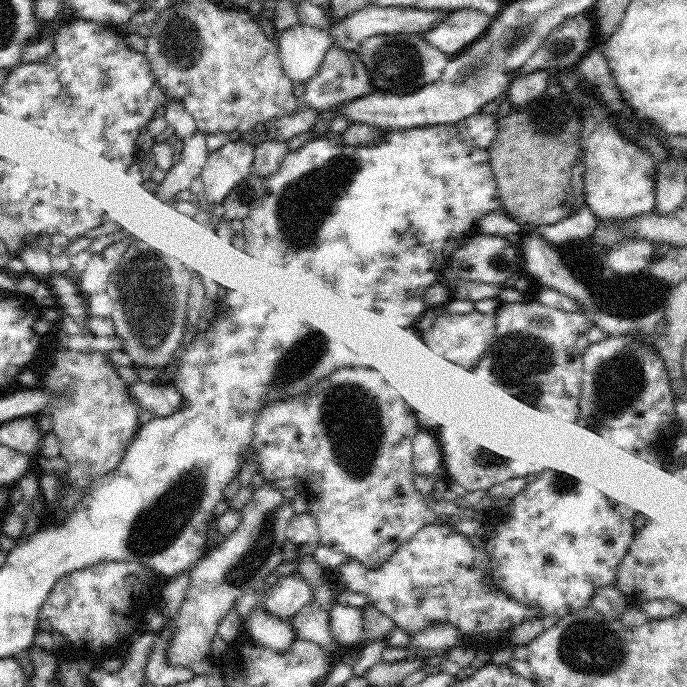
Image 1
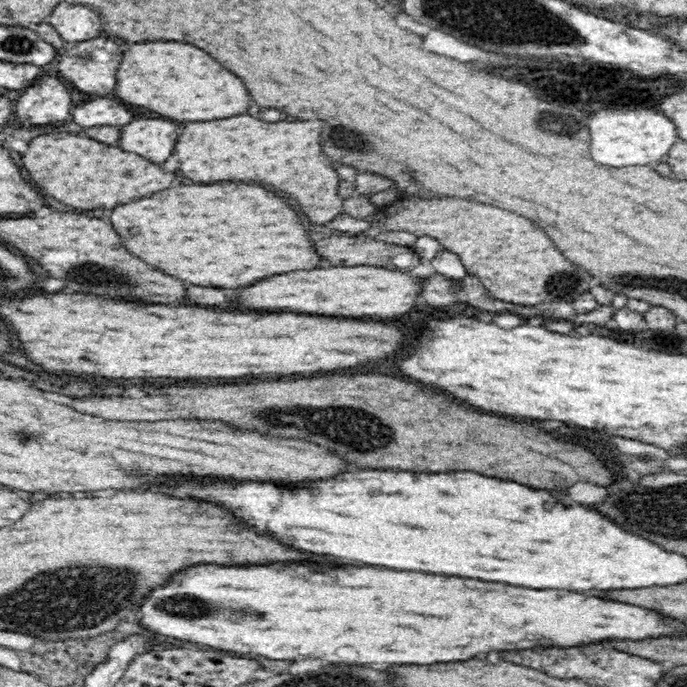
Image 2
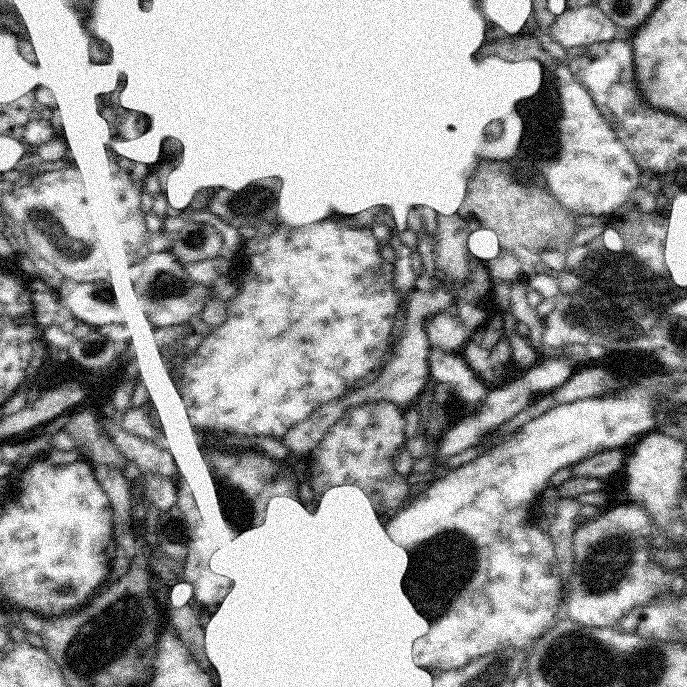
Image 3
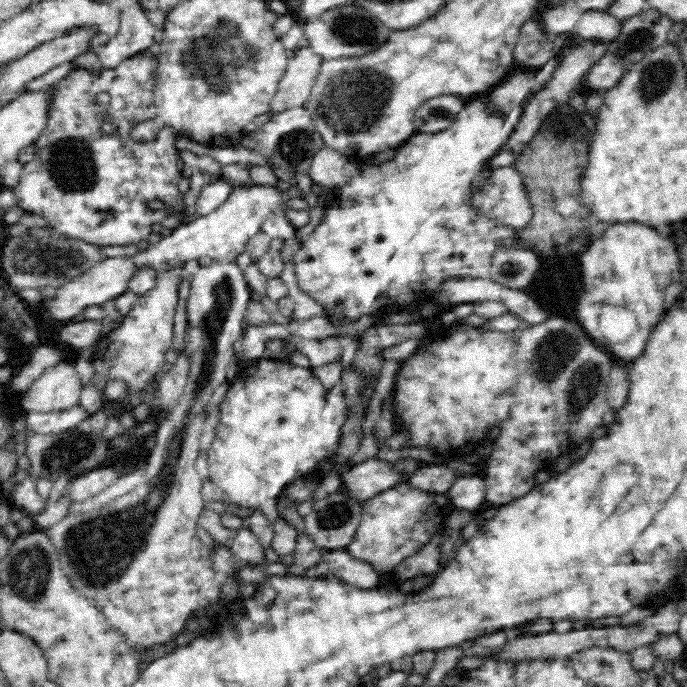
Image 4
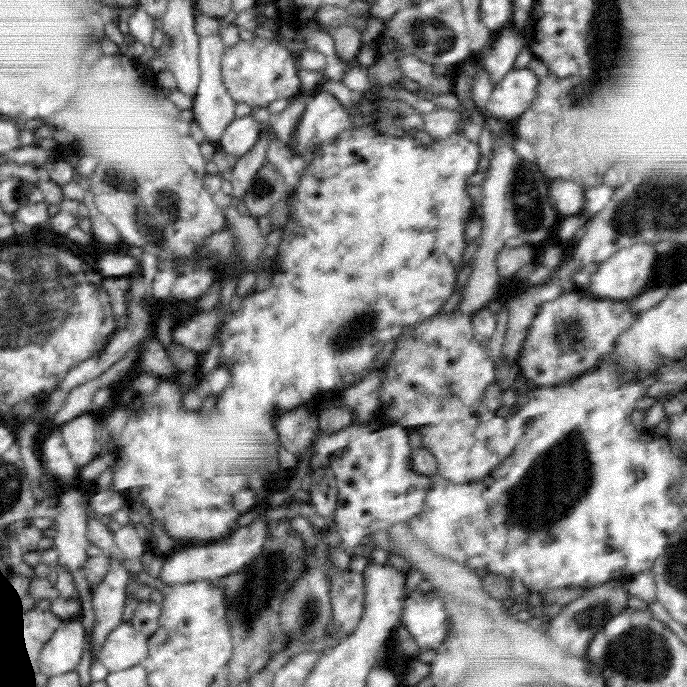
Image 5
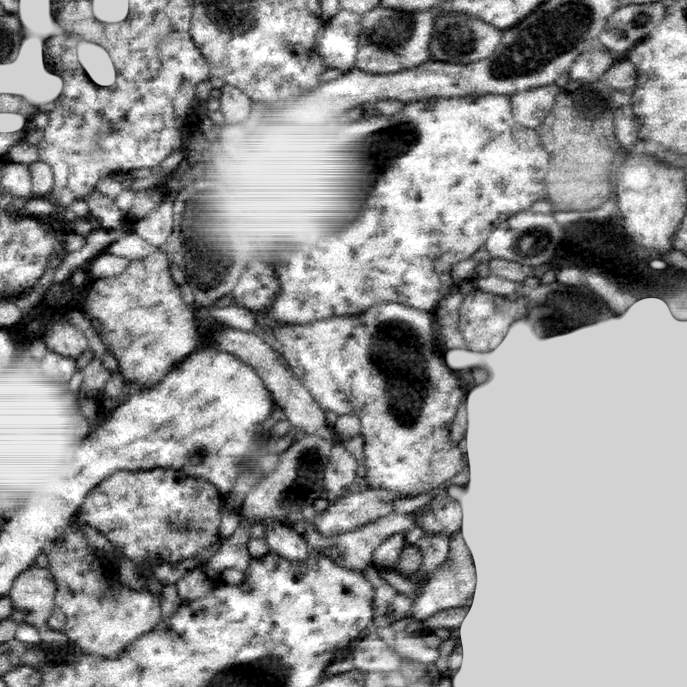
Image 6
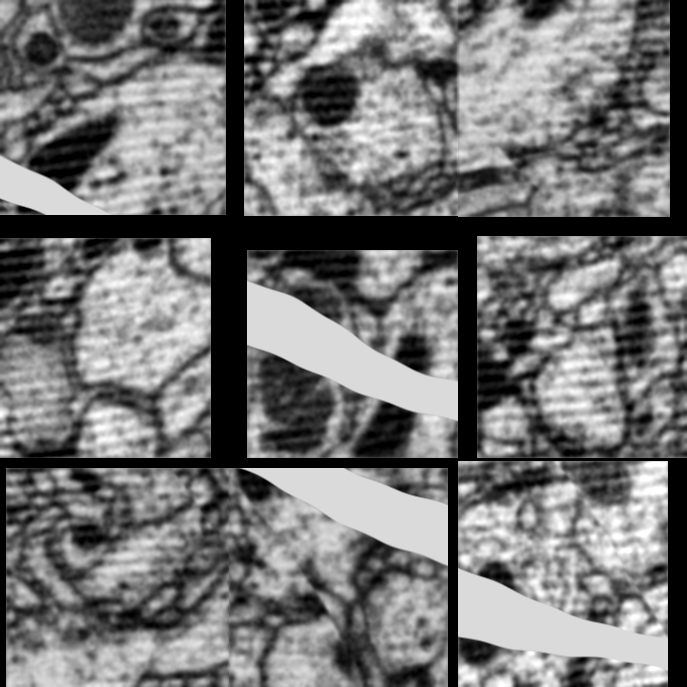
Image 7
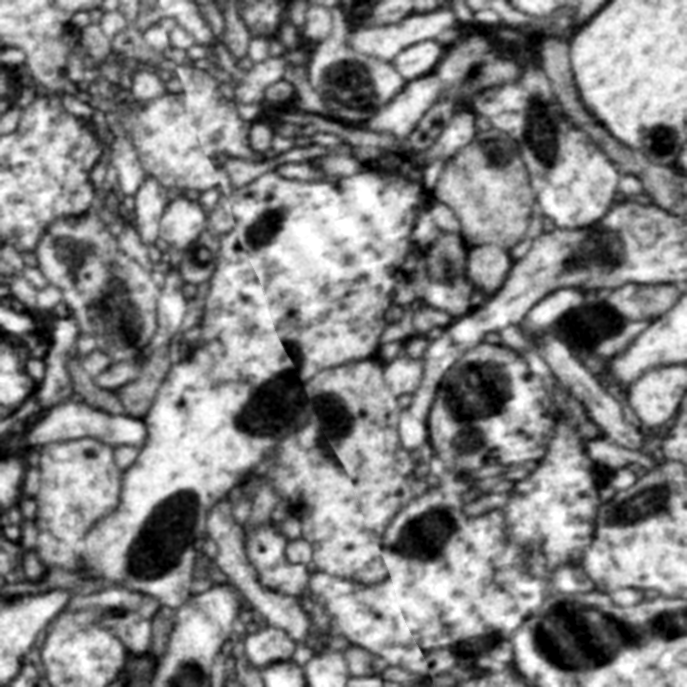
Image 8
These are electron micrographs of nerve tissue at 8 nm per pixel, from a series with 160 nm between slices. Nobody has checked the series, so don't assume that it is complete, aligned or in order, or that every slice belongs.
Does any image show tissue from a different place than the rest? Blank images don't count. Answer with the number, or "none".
2

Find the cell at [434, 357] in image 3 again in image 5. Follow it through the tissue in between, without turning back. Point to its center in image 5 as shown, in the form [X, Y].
[548, 359]

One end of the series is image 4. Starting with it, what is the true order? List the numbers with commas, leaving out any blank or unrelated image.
4, 7, 6, 1, 8, 5, 3

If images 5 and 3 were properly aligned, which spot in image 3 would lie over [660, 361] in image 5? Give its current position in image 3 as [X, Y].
[585, 452]

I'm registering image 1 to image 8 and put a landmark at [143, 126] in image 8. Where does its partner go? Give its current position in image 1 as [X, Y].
[191, 58]

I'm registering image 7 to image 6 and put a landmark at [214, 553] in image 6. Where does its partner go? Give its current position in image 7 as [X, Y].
[431, 169]

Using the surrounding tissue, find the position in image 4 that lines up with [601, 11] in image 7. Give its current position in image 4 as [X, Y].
[671, 484]

